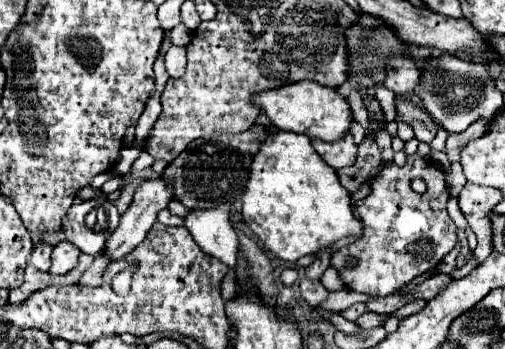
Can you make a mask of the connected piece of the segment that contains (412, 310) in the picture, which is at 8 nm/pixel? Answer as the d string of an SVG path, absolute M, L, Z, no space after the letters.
M416 299L415 301L409 302L407 305L398 310L398 312L394 312L393 316L401 320L402 318L406 318L411 314L415 314L420 311L422 308L426 307L427 301L423 299Z

